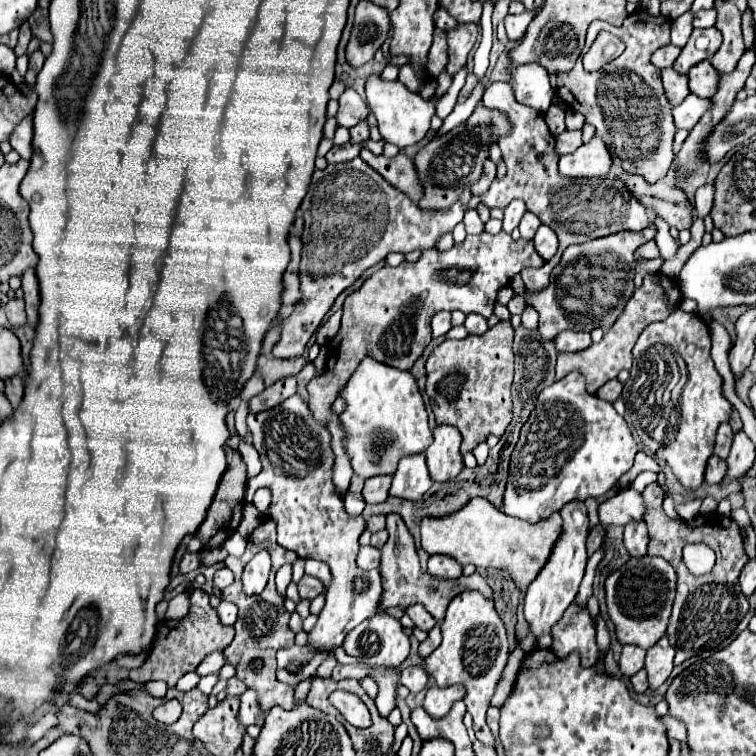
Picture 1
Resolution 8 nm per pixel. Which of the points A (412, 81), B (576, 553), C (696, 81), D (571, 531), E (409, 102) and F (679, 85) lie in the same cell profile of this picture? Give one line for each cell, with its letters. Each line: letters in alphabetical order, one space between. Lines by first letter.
A
B D
C
E
F

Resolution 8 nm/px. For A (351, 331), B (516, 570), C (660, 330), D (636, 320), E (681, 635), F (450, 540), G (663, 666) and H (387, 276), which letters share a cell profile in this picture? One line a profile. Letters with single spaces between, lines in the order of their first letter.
A H
B F
C
D
E
G

